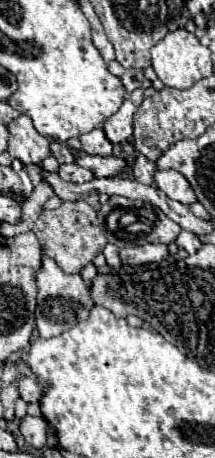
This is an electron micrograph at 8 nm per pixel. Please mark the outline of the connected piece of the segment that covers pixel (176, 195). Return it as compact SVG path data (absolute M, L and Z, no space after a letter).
M166 170L166 172L156 172L154 176L156 186L172 200L178 200L182 204L194 204L196 202L196 194L190 186L190 182L176 170Z

